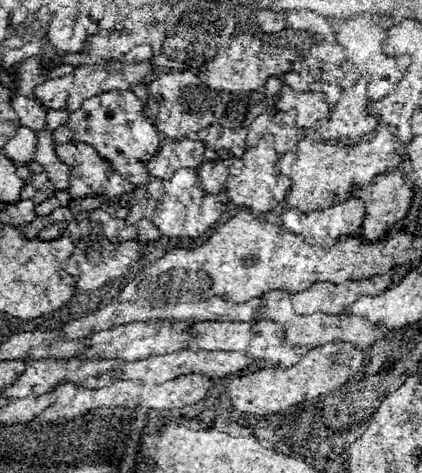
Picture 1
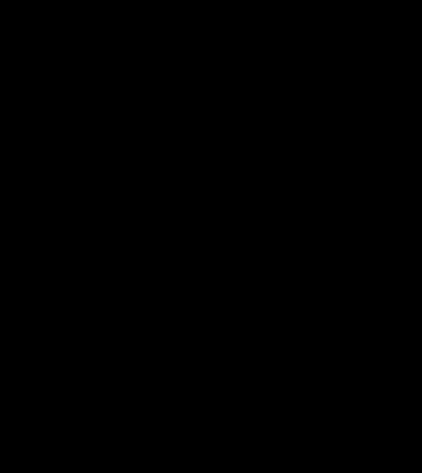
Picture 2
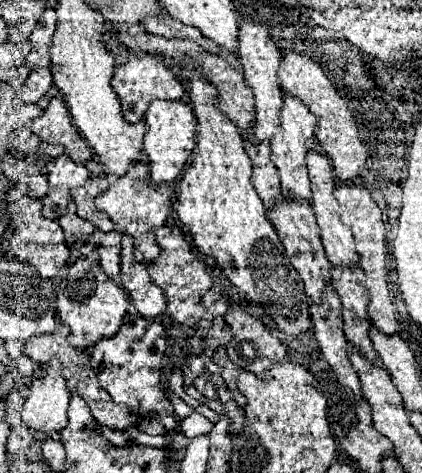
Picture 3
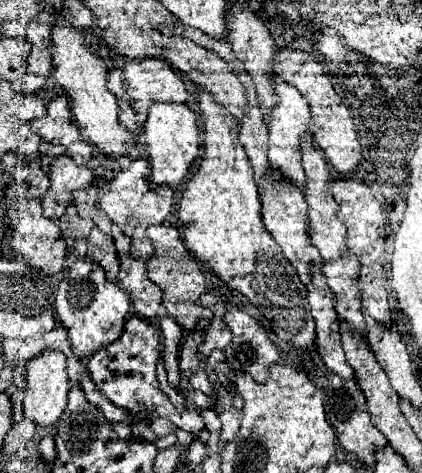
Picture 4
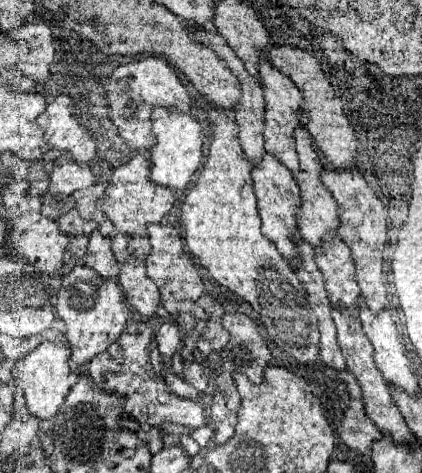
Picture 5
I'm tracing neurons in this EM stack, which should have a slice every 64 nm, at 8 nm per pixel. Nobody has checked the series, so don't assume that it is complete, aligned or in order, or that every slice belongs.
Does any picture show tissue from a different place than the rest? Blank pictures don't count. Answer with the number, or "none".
none

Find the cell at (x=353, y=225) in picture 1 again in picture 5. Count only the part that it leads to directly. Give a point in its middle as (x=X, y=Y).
(x=178, y=154)

